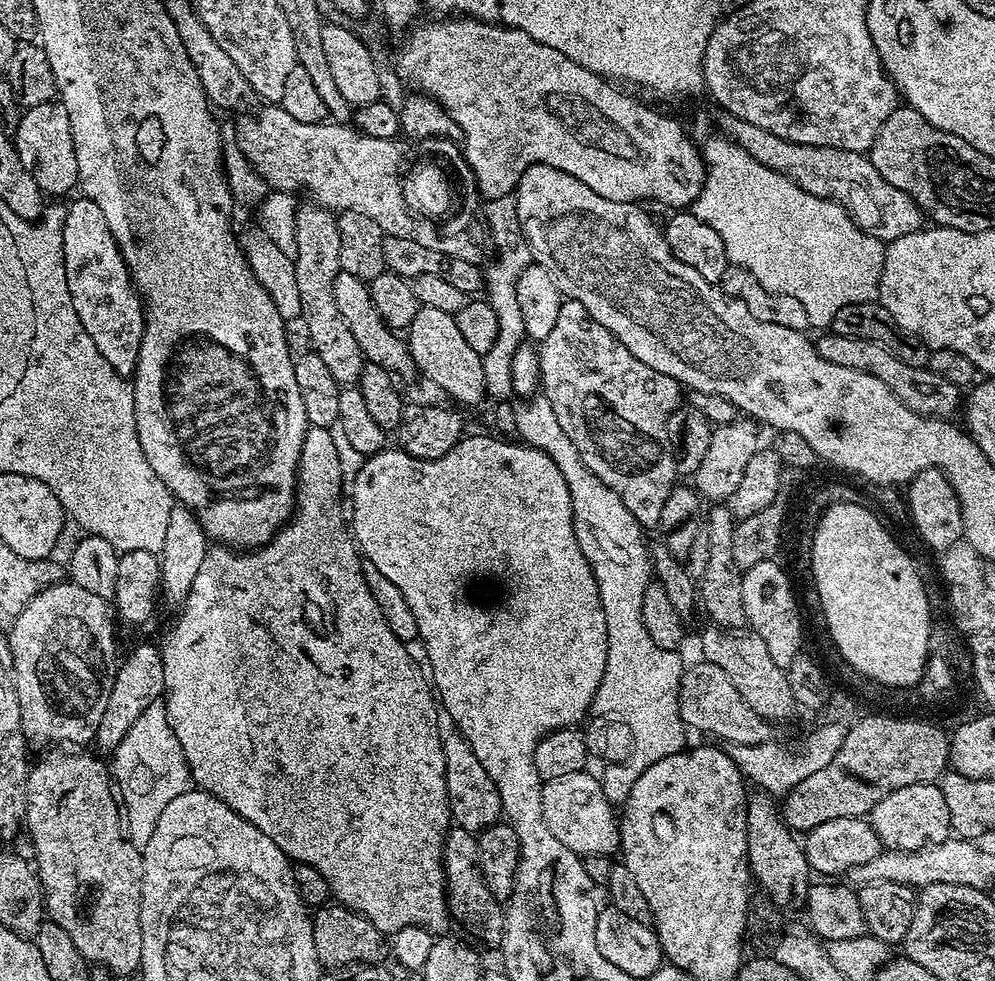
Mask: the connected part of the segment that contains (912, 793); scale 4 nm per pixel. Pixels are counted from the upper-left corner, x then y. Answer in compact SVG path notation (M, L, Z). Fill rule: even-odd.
M919 784L894 790L894 794L882 798L882 802L874 806L870 823L881 845L894 852L917 852L932 844L941 844L949 839L952 832L950 810L946 806L946 798L942 798L942 790L936 784Z

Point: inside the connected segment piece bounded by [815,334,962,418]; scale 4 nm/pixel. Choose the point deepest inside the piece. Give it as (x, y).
(919, 389)

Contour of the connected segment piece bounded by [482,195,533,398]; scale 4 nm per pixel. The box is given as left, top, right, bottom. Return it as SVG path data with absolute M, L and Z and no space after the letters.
M515 195L487 201L486 228L490 233L491 247L496 247L496 261L484 272L484 288L488 304L494 306L494 314L498 314L498 342L494 342L494 346L488 352L483 353L482 359L487 395L504 398L507 397L504 395L510 390L513 391L514 388L513 364L516 353L526 344L522 309L518 307L516 283L520 277L520 271L533 263L528 239L525 238L518 220Z

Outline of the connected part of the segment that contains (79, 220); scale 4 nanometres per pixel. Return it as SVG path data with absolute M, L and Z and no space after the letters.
M79 198L67 205L62 230L62 250L66 266L66 286L70 286L70 302L78 313L78 322L90 334L94 346L114 366L114 370L125 378L131 377L136 370L138 350L142 346L144 333L144 301L136 291L132 275L128 273L126 262L116 245L106 214L98 202Z

